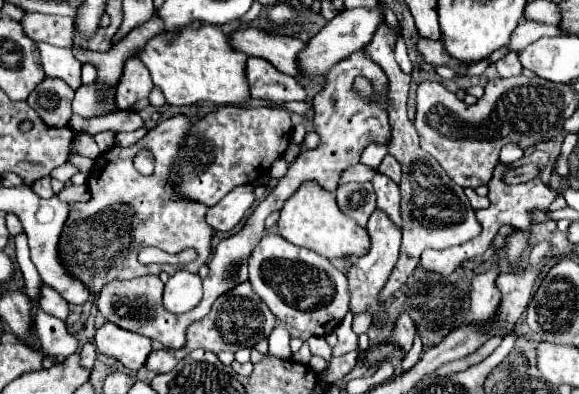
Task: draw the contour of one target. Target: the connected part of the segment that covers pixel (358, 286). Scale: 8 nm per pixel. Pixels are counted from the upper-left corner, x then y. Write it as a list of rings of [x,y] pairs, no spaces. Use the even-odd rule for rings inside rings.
[[[375,209],[369,217],[367,223],[367,231],[369,231],[369,239],[371,239],[371,247],[369,253],[365,253],[365,257],[357,257],[353,261],[353,267],[347,273],[349,279],[349,291],[351,291],[351,313],[361,313],[361,311],[369,311],[375,319],[375,323],[383,325],[385,317],[383,317],[383,307],[377,301],[379,291],[383,289],[387,277],[391,275],[397,257],[399,257],[399,245],[401,245],[401,229],[397,229],[397,225],[393,225],[393,221],[389,221],[389,217],[385,217],[385,213],[381,213],[381,209]]]

